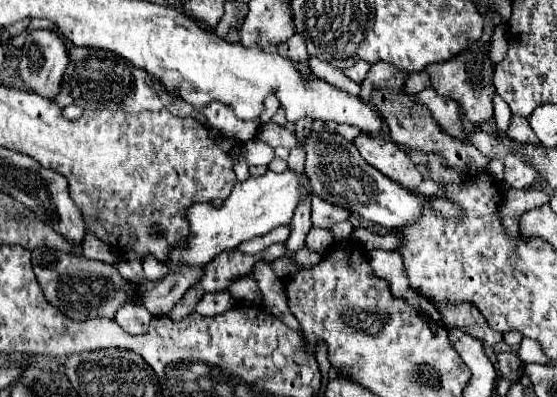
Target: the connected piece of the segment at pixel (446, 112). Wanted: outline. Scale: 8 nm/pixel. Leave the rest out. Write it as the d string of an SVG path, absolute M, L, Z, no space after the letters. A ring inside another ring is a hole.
M432 87L420 91L416 95L416 99L430 109L432 117L436 119L436 123L444 131L448 131L456 139L462 139L464 137L464 129L462 129L462 123L460 123L460 117L458 117L460 105L454 99L444 97L444 95L438 95Z

